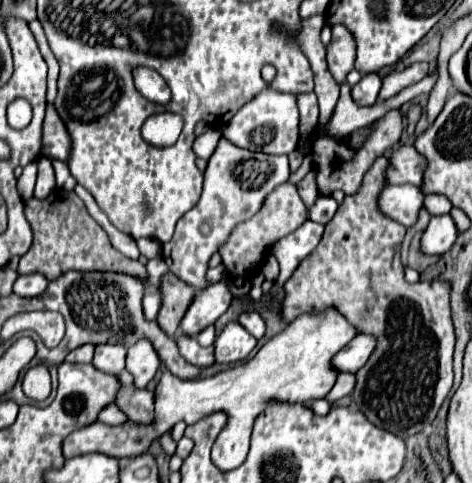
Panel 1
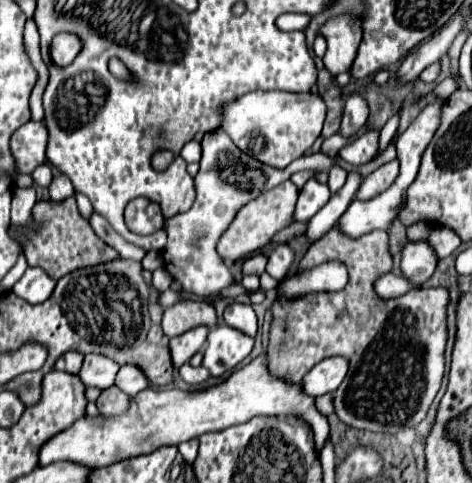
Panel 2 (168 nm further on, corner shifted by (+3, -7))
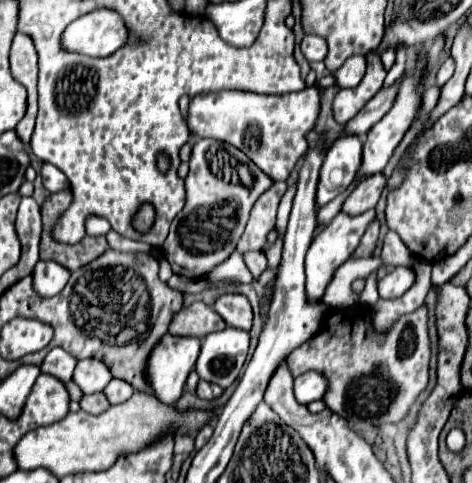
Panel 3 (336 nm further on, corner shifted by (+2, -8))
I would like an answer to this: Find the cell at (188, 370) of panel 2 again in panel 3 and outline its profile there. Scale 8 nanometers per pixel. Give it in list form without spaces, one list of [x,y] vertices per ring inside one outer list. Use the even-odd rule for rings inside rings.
[[[200,380],[198,390],[196,390],[196,394],[198,394],[202,400],[214,400],[214,398],[220,398],[222,392],[224,392],[222,388],[218,388],[218,386],[210,384],[210,382],[204,382],[204,380]]]

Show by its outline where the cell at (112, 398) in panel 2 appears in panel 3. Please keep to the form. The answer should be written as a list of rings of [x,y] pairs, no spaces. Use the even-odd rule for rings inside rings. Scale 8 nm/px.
[[[102,392],[100,394],[90,394],[90,396],[82,396],[82,400],[80,400],[80,408],[84,412],[88,412],[88,414],[100,414],[108,406],[110,404],[106,404],[106,398],[102,396]]]

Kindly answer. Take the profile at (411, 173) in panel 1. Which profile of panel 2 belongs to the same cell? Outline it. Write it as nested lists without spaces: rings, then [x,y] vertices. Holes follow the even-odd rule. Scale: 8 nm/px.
[[[393,159],[385,165],[381,165],[377,171],[373,171],[371,175],[367,175],[363,179],[363,185],[357,191],[357,199],[371,199],[379,193],[383,193],[385,189],[389,189],[395,179],[399,175],[399,159]]]

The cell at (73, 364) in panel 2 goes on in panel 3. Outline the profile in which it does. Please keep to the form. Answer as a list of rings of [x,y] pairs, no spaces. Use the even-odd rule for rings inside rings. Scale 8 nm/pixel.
[[[54,348],[48,352],[48,356],[44,358],[40,370],[44,374],[56,376],[60,382],[70,382],[72,380],[72,372],[76,368],[76,360],[74,356],[70,356],[68,352],[62,352],[62,348]]]

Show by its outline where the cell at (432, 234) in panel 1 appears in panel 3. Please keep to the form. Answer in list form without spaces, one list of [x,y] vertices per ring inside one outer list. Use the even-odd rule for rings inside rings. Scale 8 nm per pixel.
[[[404,266],[394,268],[382,280],[378,280],[380,298],[384,298],[384,300],[400,298],[414,284],[414,278],[416,278],[416,274],[410,268],[404,268]]]

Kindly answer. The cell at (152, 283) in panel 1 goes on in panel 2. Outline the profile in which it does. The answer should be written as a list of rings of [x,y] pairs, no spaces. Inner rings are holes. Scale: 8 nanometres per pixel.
[[[159,267],[159,269],[153,271],[153,281],[151,283],[153,283],[153,287],[157,291],[167,291],[169,285],[171,285],[171,281],[173,281],[173,277],[167,273],[165,267]]]

